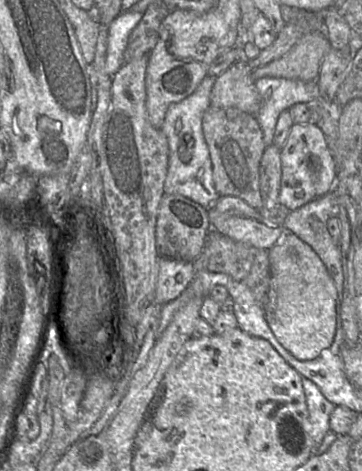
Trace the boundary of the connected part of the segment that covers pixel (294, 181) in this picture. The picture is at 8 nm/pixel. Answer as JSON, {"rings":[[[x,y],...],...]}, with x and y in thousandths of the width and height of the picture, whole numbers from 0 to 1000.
{"rings":[[[870,261],[809,263],[776,316],[776,386],[768,427],[812,448],[917,403],[928,384],[928,350],[892,280]]]}

